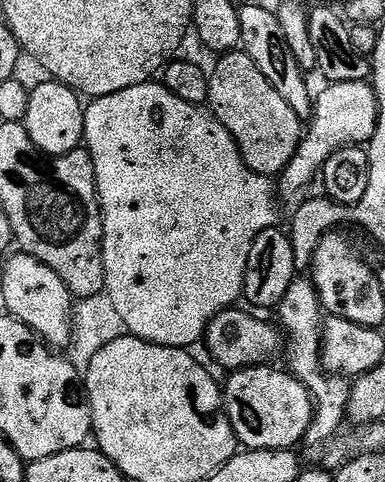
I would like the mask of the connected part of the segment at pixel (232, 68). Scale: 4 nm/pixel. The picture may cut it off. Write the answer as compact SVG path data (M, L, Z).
M233 51L217 61L220 62L210 69L208 78L207 108L236 141L246 167L261 177L275 178L284 172L300 146L302 119L291 109L290 103L270 87L270 79L254 67L250 55Z

